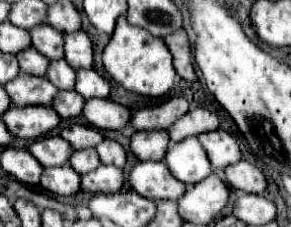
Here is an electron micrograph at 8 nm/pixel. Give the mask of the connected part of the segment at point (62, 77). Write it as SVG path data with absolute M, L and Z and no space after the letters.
M65 59L51 61L47 67L45 77L57 87L57 89L73 89L75 87L75 69L67 65Z

